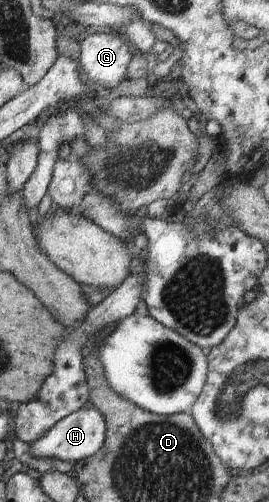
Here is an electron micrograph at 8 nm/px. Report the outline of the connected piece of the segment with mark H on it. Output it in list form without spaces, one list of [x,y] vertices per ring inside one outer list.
[[[82,407],[59,420],[42,438],[30,443],[32,456],[78,462],[100,450],[100,447],[104,444],[106,429],[105,418],[98,409]]]

